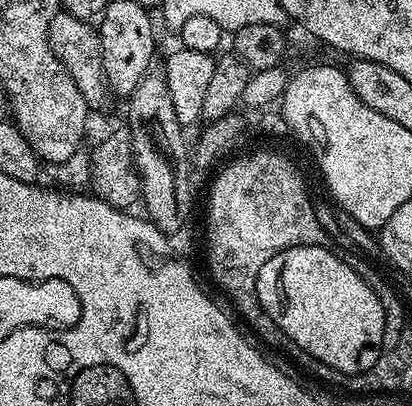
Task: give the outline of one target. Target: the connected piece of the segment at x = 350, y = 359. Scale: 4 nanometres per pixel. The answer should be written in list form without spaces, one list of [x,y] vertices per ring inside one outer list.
[[[299,245],[282,251],[258,271],[257,293],[260,305],[278,325],[298,345],[302,352],[308,352],[321,365],[337,369],[346,374],[364,373],[374,367],[374,363],[385,348],[384,329],[386,318],[380,297],[342,259],[338,259],[331,248],[322,245]]]

